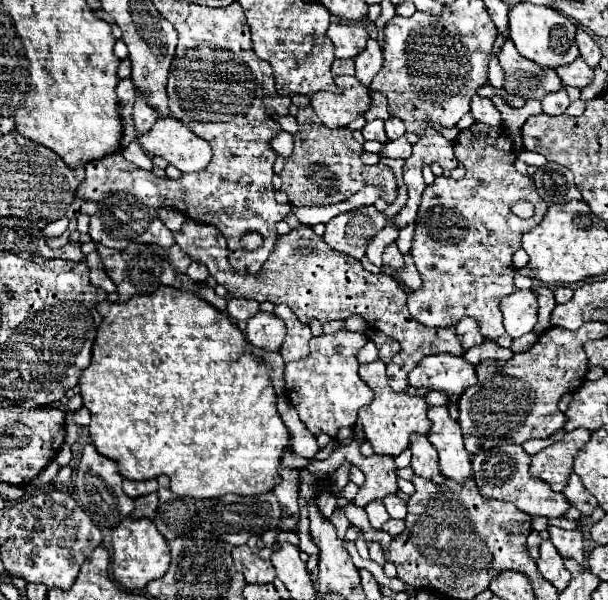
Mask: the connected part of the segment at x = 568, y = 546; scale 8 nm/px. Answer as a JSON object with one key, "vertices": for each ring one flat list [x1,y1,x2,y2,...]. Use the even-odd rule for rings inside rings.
{"vertices":[[550,527,550,541,554,543,554,547,558,549,558,553,562,557,574,559,578,563,584,563,584,545,582,545,582,533,578,529,574,531,564,531,558,527]]}

